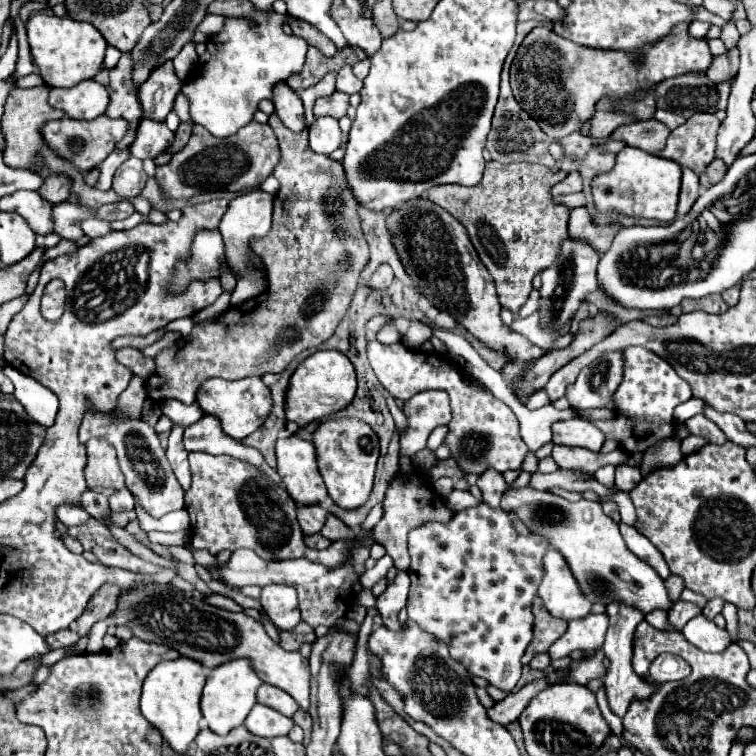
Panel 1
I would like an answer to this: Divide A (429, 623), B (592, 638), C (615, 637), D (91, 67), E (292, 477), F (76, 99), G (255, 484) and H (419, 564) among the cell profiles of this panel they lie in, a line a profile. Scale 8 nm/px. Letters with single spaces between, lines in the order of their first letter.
A H
B
C
D
E
F
G

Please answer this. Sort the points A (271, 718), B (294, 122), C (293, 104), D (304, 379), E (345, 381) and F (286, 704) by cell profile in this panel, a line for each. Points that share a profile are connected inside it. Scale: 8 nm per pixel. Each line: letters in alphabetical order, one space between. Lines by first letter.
A
B C
D E
F

